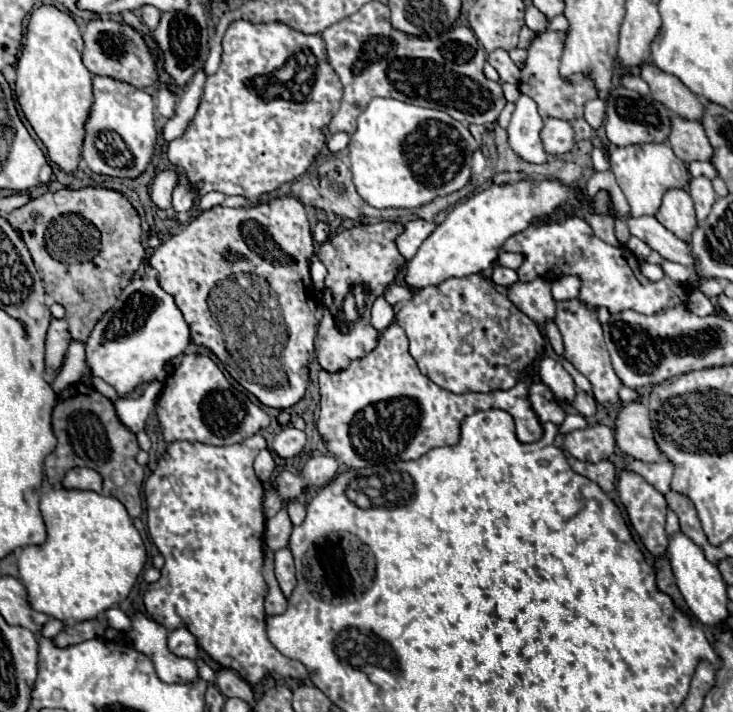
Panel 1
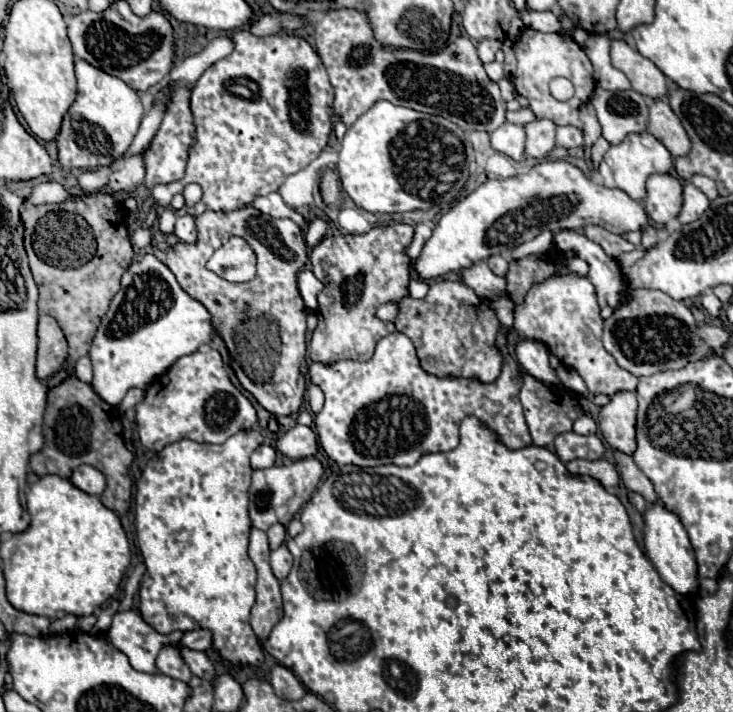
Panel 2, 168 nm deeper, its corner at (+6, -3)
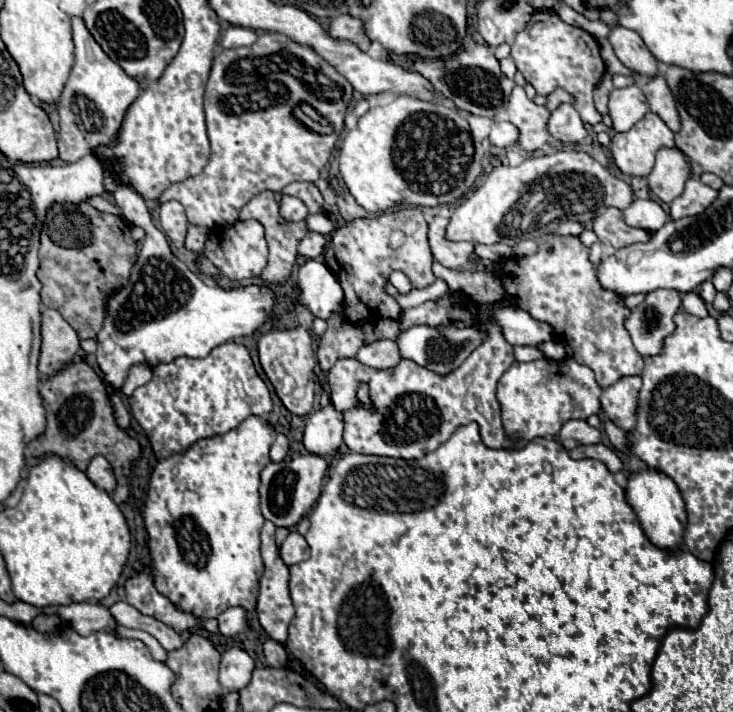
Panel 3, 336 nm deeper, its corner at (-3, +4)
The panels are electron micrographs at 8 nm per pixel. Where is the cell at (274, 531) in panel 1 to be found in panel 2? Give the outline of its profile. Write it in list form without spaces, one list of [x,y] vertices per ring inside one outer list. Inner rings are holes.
[[[274,524],[268,528],[268,540],[270,540],[270,548],[276,550],[284,540],[286,540],[286,528],[282,524]]]

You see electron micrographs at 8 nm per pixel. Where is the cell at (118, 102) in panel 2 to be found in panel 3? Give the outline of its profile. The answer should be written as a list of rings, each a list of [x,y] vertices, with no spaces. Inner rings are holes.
[[[71,17],[71,27],[75,63],[57,101],[61,119],[57,147],[59,159],[63,159],[65,163],[89,155],[91,147],[99,147],[99,143],[111,143],[111,139],[115,139],[115,131],[119,131],[119,119],[123,119],[123,111],[127,111],[127,107],[135,101],[135,95],[139,95],[139,83],[107,57],[101,45],[91,37],[89,29],[83,23],[83,17]]]

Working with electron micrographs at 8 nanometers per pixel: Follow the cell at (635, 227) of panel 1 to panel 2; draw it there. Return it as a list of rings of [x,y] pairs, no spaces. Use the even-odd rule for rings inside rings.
[[[564,160],[542,162],[514,178],[486,180],[486,184],[442,214],[420,256],[414,260],[414,270],[422,280],[434,280],[450,272],[466,270],[496,254],[508,258],[514,246],[538,236],[542,230],[578,230],[588,224],[624,234],[644,232],[650,220],[644,206],[634,202],[626,192],[594,184],[584,172]]]

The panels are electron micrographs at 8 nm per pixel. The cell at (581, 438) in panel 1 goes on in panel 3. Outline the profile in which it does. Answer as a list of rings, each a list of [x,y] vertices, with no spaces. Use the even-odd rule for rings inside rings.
[[[571,419],[559,431],[559,441],[565,449],[575,449],[577,445],[593,445],[601,443],[599,429],[591,427],[587,421]]]

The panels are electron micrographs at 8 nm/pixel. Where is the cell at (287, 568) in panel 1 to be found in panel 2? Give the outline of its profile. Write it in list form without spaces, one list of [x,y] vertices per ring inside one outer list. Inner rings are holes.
[[[284,544],[270,554],[270,566],[278,580],[284,580],[288,576],[290,568],[292,568],[292,554],[288,552],[288,548]]]

